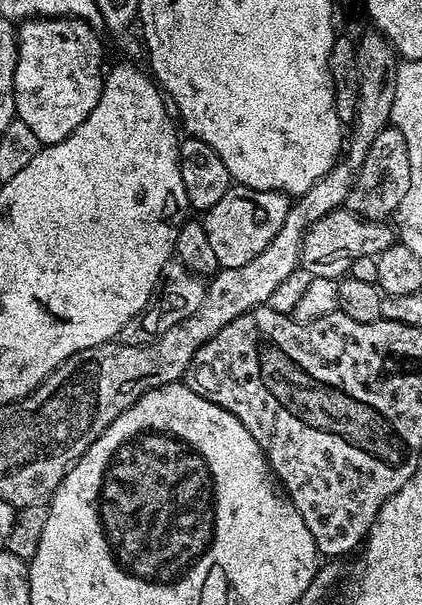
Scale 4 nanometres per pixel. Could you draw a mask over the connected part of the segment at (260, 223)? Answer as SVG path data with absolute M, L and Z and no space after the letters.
M232 184L231 189L225 191L225 196L218 203L213 203L213 207L209 207L201 217L219 268L242 267L244 263L249 263L249 259L261 255L261 251L273 243L277 231L281 231L287 218L288 204L284 194Z

